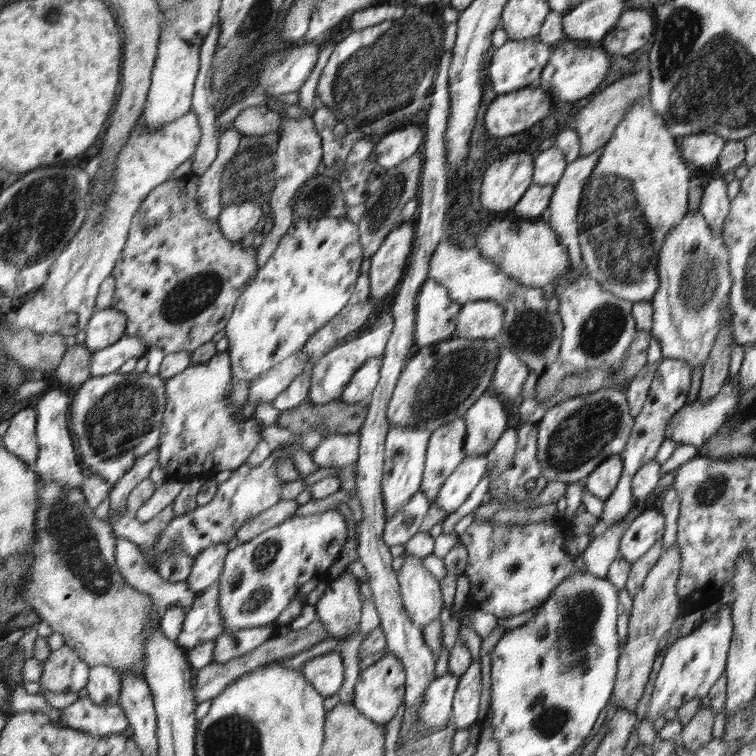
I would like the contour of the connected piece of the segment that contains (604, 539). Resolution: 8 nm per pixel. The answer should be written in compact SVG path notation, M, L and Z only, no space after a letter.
M622 521L605 529L602 535L592 536L586 550L578 556L590 574L598 578L606 577L608 567L619 555L620 541L626 529L627 522Z

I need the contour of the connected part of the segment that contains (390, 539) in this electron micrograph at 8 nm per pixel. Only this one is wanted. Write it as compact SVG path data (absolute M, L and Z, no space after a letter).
M420 491L398 513L394 513L383 528L384 545L404 546L418 532L422 518L430 508L426 493Z

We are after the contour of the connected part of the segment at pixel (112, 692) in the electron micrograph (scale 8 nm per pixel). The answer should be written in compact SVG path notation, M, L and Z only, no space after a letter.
M107 664L91 669L91 681L87 686L89 696L96 704L119 702L122 674Z

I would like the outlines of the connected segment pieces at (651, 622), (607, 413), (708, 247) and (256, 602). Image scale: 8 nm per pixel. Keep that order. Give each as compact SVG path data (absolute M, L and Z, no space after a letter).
M674 544L668 550L662 552L662 556L656 565L648 572L642 587L633 598L633 609L628 621L628 637L624 645L620 660L618 660L618 674L616 674L616 686L614 694L610 698L610 706L616 706L618 710L635 712L636 704L646 690L644 686L650 680L652 672L652 662L656 660L658 644L666 636L666 632L672 628L676 616L678 616L678 596L676 596L676 583L680 576L679 546Z
M600 389L587 395L578 395L548 410L538 423L539 428L539 465L543 468L544 479L550 482L574 483L588 478L600 464L609 457L623 453L631 438L635 419L632 419L631 408L627 397L620 389Z
M698 210L672 228L661 246L657 266L661 286L650 302L653 308L651 334L661 344L663 358L686 359L692 369L703 366L719 330L731 320L729 302L734 279L730 271L730 250L721 234L722 231L711 230Z
M331 510L323 513L312 514L310 516L290 517L288 520L285 520L285 522L282 522L282 524L261 532L258 536L252 538L252 540L240 543L240 546L236 546L234 550L228 552L228 566L223 566L224 578L219 578L221 583L218 606L220 607L220 612L223 616L225 632L272 624L272 622L277 620L282 610L284 610L292 600L303 600L306 602L306 597L310 592L312 592L312 590L314 590L318 582L329 579L328 568L331 567L338 558L338 554L340 554L340 550L342 550L344 543L346 543L346 524L344 524L344 520L340 518L340 513L338 511L332 512Z

